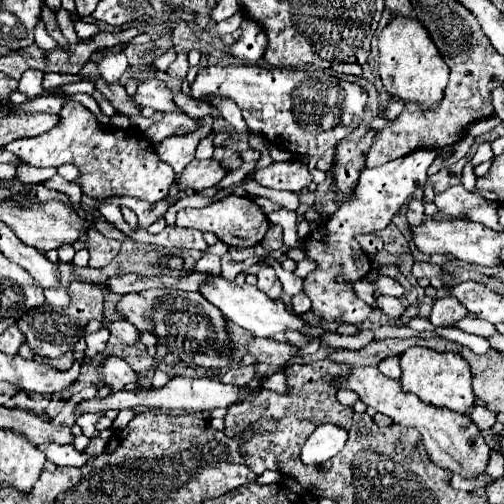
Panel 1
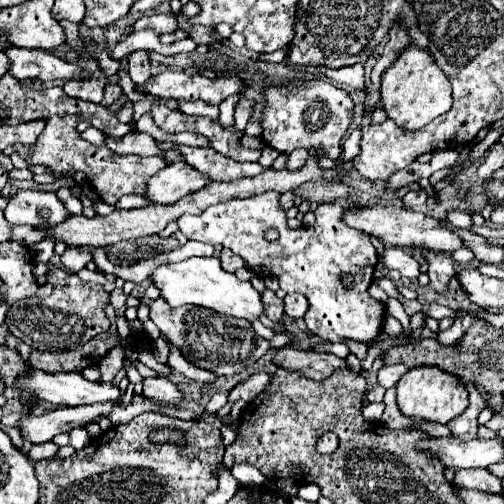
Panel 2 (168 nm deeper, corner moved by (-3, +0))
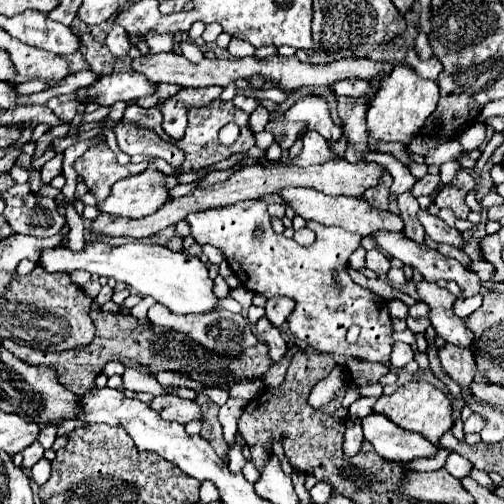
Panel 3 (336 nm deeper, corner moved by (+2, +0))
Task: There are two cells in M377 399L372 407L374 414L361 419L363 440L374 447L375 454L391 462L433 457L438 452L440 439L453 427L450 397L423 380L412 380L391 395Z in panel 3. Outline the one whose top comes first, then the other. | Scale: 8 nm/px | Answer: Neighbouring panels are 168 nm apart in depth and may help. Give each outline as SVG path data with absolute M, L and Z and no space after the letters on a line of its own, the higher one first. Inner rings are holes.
M412 380L401 385L391 395L378 397L372 407L374 414L385 415L397 427L422 435L430 443L439 444L440 439L453 427L452 401L445 391L423 380Z
M368 415L361 419L361 427L363 440L374 447L375 454L391 462L433 457L438 452L439 444L395 426L385 415Z

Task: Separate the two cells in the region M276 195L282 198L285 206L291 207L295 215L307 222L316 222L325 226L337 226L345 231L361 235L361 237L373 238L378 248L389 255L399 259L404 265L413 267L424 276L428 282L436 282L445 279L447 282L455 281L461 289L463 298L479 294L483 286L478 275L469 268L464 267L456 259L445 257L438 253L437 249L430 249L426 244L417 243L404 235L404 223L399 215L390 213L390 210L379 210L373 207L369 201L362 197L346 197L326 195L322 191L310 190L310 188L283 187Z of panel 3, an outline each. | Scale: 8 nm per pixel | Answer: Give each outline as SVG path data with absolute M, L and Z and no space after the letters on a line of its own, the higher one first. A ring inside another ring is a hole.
M283 187L276 195L282 198L285 206L291 207L295 215L307 222L316 222L325 226L337 226L345 231L361 235L361 237L373 238L375 232L390 231L403 232L404 223L399 215L390 213L390 210L379 210L373 207L369 201L362 197L346 197L326 195L322 191L310 190L310 188Z
M378 231L374 233L373 240L377 243L378 248L389 255L390 258L395 257L404 265L409 265L419 271L419 273L422 273L424 276L423 279L426 279L426 281L436 282L439 279L445 279L447 282L455 281L462 291L463 298L479 294L483 286L478 275L469 270L469 268L464 267L464 265L460 264L456 259L445 257L445 255L438 253L437 249L430 249L426 244L417 243L409 239L409 237L404 235L404 232Z

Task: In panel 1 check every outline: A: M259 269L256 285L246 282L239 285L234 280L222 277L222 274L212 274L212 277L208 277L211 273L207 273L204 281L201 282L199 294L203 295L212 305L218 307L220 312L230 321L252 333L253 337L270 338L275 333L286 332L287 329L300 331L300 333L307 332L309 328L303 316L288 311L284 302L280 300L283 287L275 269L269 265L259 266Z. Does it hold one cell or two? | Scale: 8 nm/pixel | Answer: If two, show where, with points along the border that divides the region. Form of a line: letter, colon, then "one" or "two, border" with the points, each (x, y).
A: two, border (255, 286), (271, 298), (279, 300)

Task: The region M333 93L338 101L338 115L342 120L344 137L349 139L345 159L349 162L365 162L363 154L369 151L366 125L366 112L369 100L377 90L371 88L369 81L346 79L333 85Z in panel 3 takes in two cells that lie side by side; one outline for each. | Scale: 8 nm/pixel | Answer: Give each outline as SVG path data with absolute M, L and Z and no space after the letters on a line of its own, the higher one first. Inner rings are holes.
M346 79L343 81L337 81L333 85L333 93L343 98L351 98L359 100L371 100L375 97L377 90L371 88L369 81L358 80L358 79Z
M335 95L335 98L338 101L338 115L343 122L344 137L349 139L345 159L352 163L365 162L363 154L369 151L369 134L365 120L369 102L363 98L355 100L339 95Z

